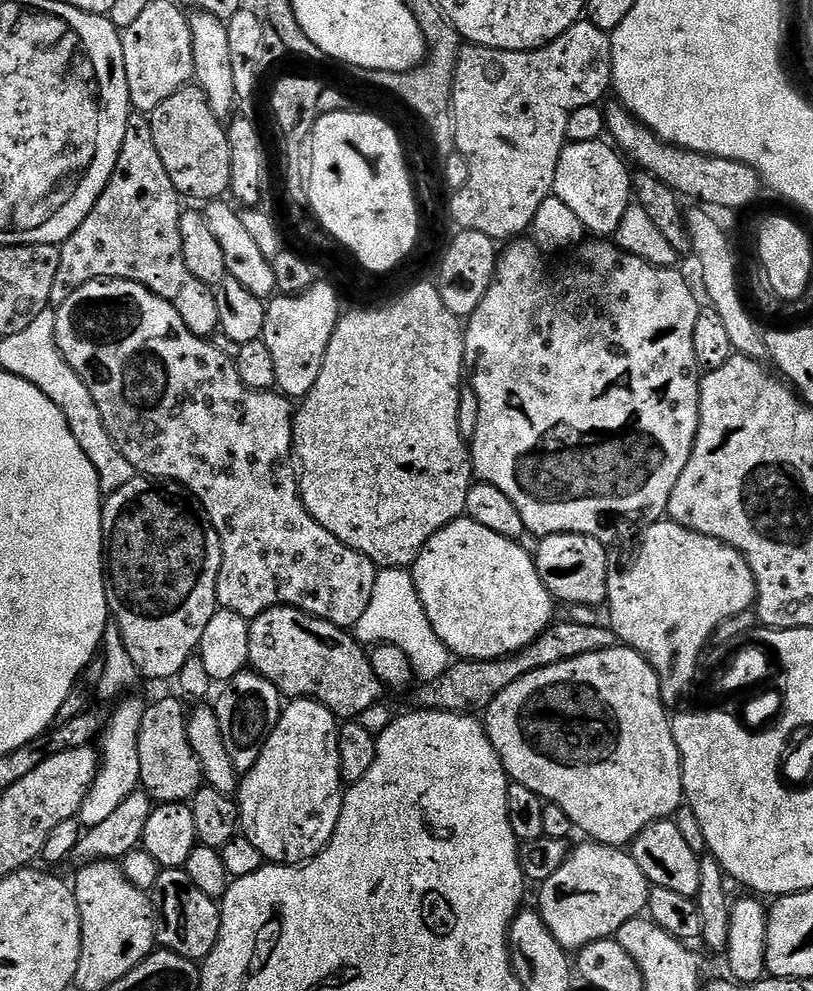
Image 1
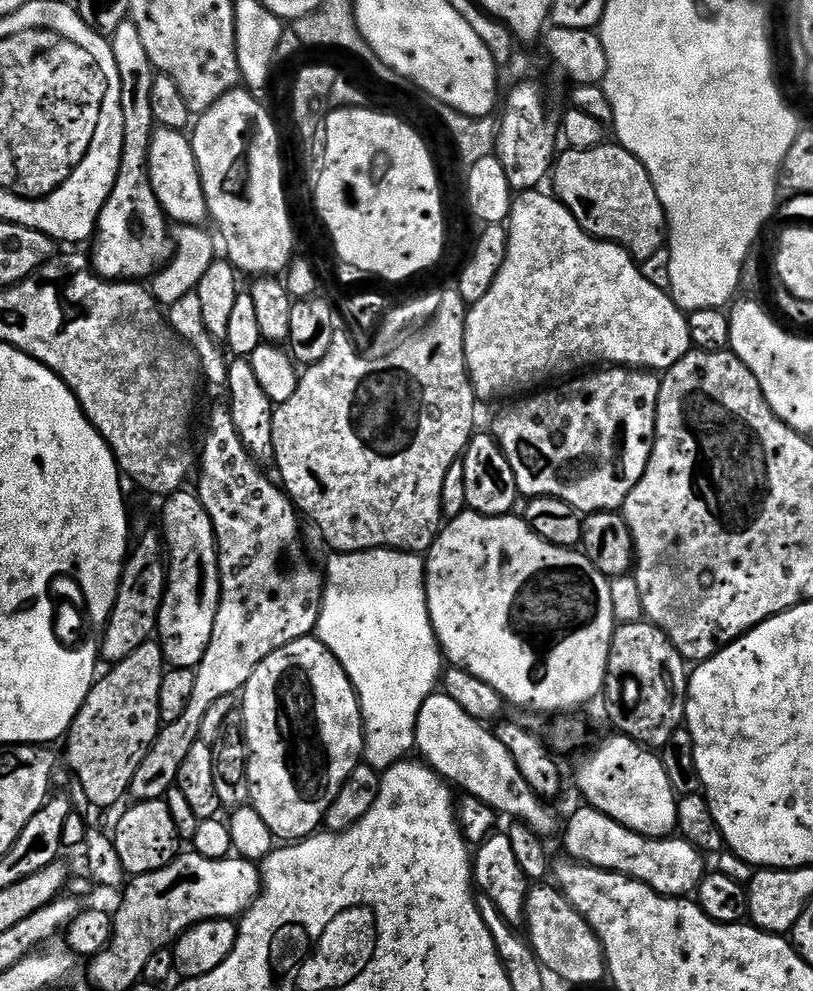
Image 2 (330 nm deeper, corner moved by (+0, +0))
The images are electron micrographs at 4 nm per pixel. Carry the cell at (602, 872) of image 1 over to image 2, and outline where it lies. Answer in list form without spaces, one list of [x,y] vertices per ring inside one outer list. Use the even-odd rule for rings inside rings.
[[[581,806],[581,808],[569,818],[568,825],[566,825],[565,828],[563,825],[562,836],[563,832],[564,848],[569,852],[565,853],[567,853],[573,861],[589,864],[595,868],[604,868],[607,872],[617,872],[623,876],[629,876],[631,880],[642,882],[663,896],[679,896],[684,898],[689,894],[695,893],[706,871],[706,865],[704,865],[704,860],[706,860],[705,853],[695,848],[689,840],[683,838],[655,840],[654,838],[643,836],[637,832],[631,832],[629,828],[622,826],[618,822],[614,822],[614,818],[602,814],[597,808]]]

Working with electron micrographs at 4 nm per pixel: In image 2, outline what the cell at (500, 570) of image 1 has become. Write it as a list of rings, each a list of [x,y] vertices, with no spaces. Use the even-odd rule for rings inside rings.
[[[465,511],[462,514],[451,517],[441,527],[439,536],[436,537],[435,542],[426,553],[426,571],[424,573],[424,585],[428,588],[428,609],[430,610],[430,618],[432,619],[432,625],[436,631],[436,641],[440,643],[440,650],[444,653],[447,663],[449,665],[464,668],[474,678],[478,678],[482,682],[486,682],[486,686],[490,686],[497,694],[500,695],[501,701],[507,702],[508,700],[512,704],[517,704],[520,708],[533,708],[536,712],[556,712],[552,714],[568,714],[571,708],[580,708],[583,704],[591,702],[595,696],[599,697],[604,690],[604,680],[608,677],[608,659],[610,658],[610,642],[612,641],[612,635],[616,629],[618,623],[618,617],[616,617],[616,604],[612,601],[612,588],[610,585],[609,577],[603,576],[598,570],[598,566],[594,566],[594,562],[583,551],[576,548],[563,548],[562,546],[554,546],[550,542],[546,542],[546,538],[539,536],[537,532],[531,528],[527,520],[521,518],[516,514],[509,514],[506,516],[483,516],[477,512]]]

